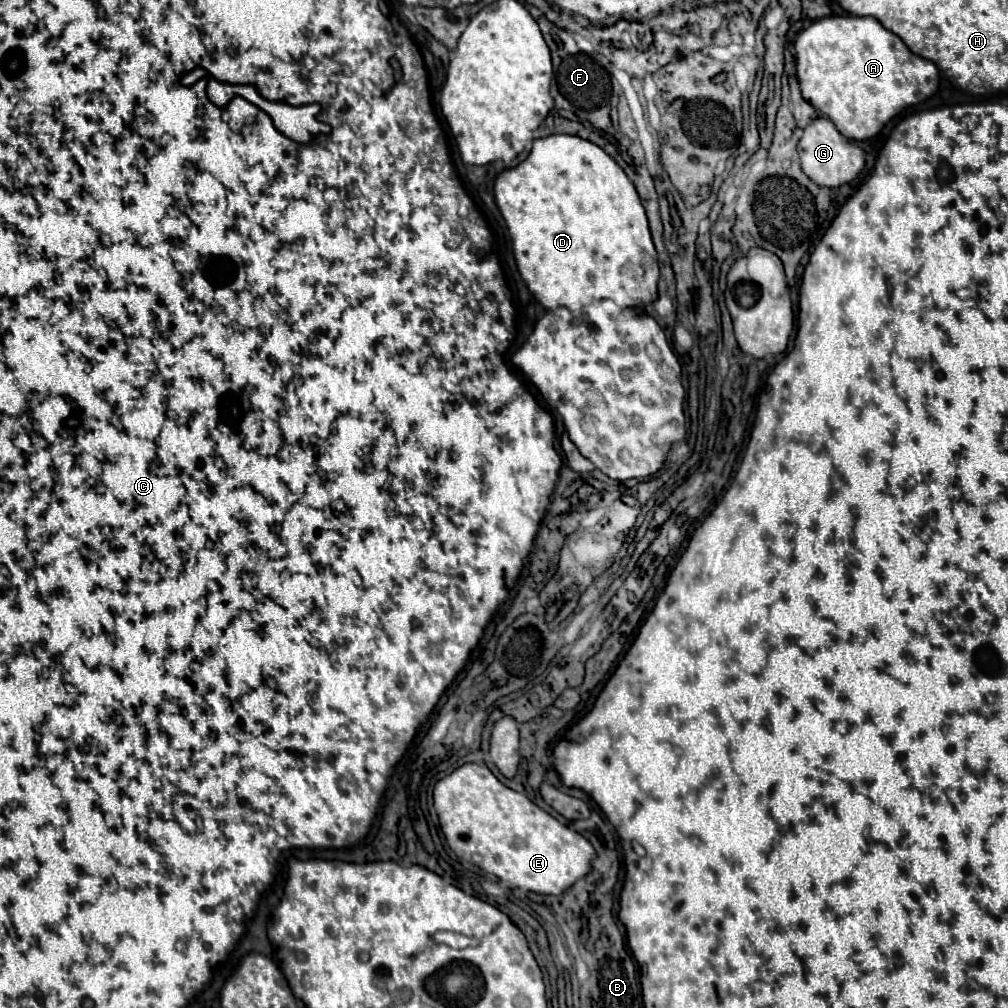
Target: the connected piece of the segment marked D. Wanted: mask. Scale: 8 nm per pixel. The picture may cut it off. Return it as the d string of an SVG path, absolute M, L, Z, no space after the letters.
M564 133L536 139L522 163L498 175L494 195L512 237L518 271L530 293L546 309L568 307L570 311L578 311L600 299L612 299L620 307L640 307L656 301L660 269L646 211L634 183L602 147L578 135Z

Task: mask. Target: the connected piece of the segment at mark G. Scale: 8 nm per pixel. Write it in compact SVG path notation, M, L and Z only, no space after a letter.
M818 117L804 129L798 141L798 153L802 171L822 187L840 187L850 183L864 169L864 151L846 139L828 117Z

